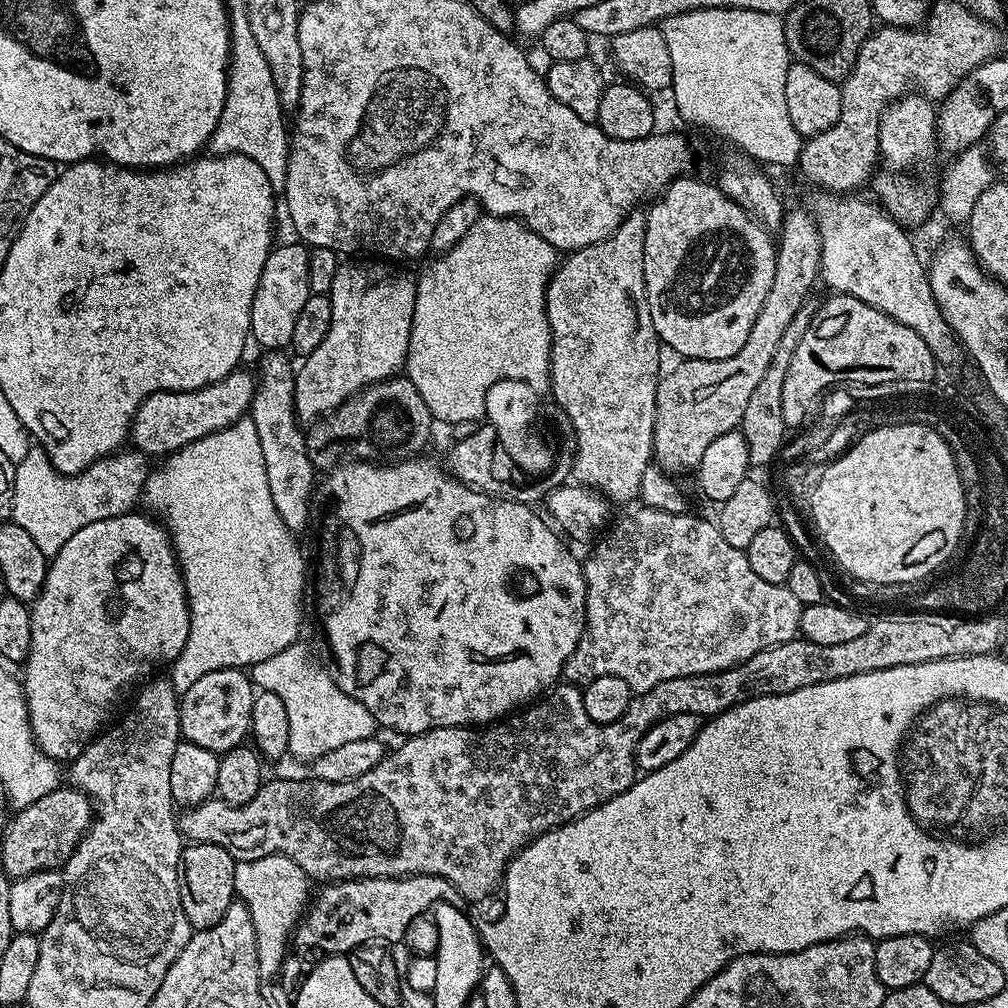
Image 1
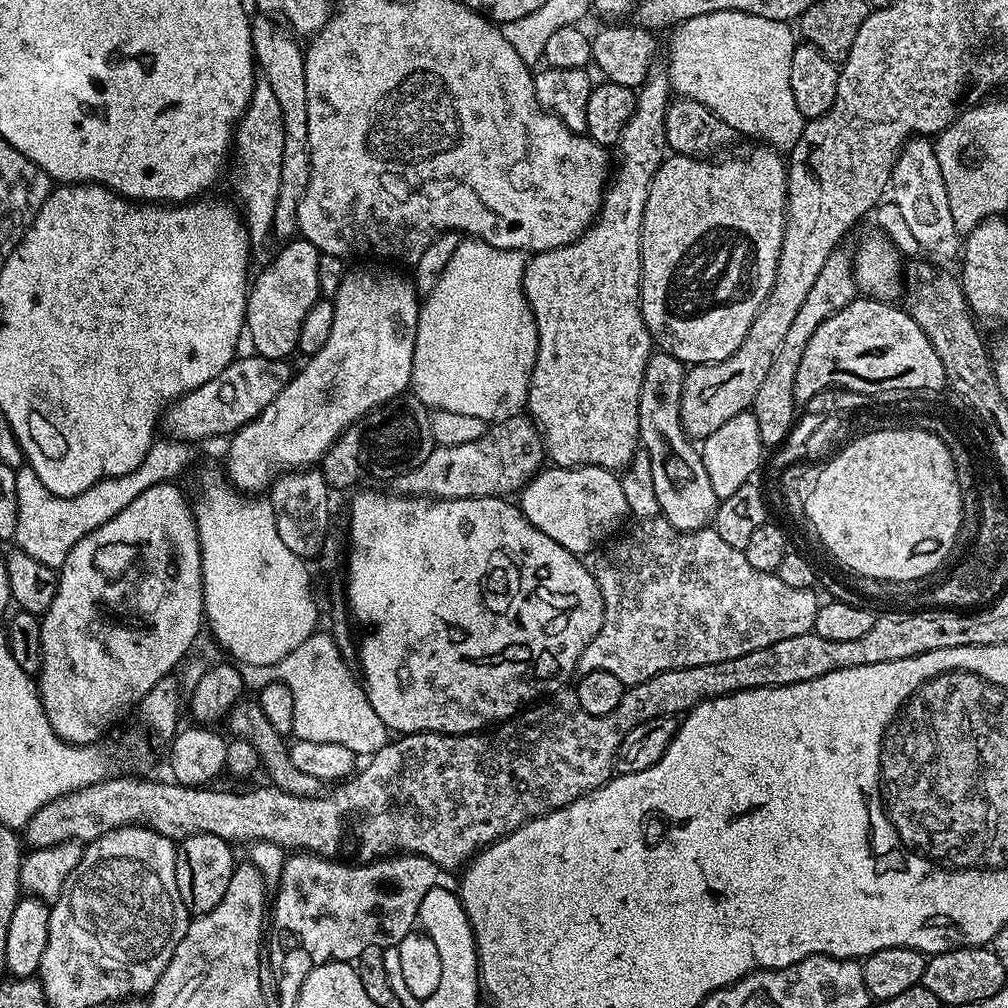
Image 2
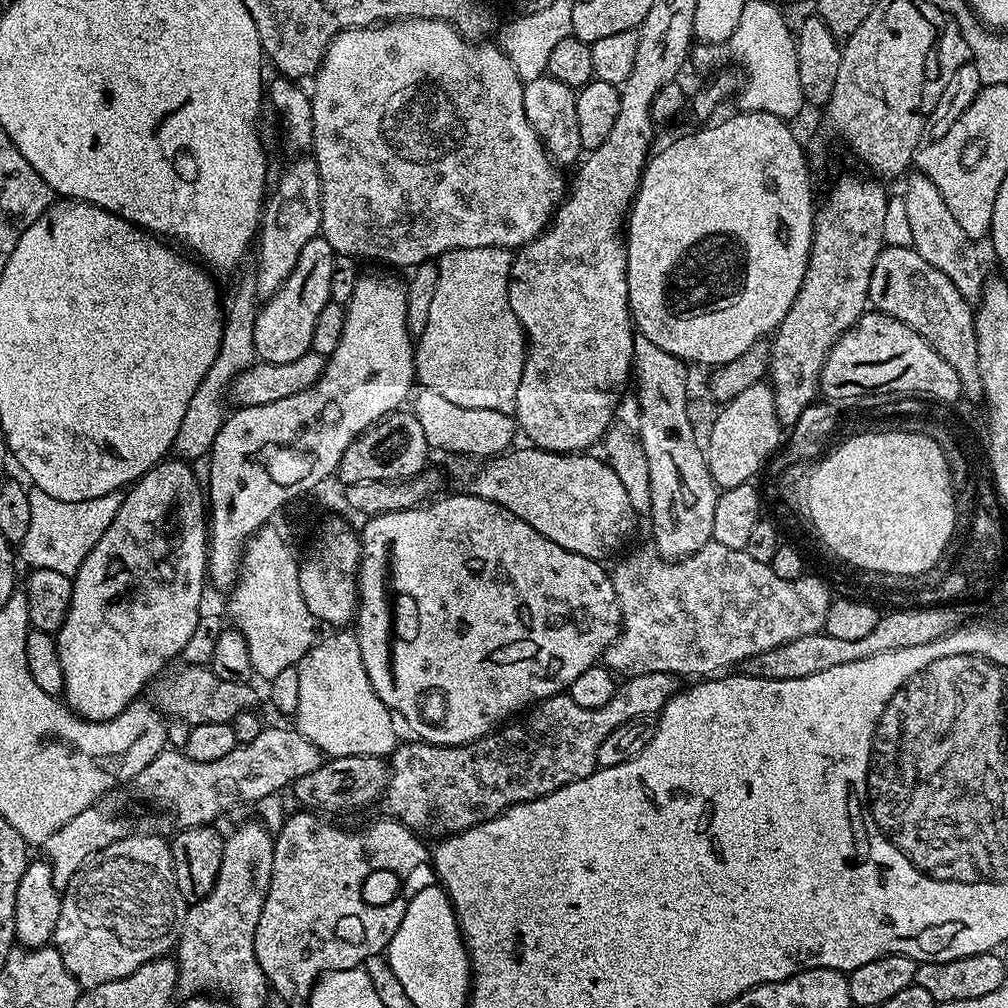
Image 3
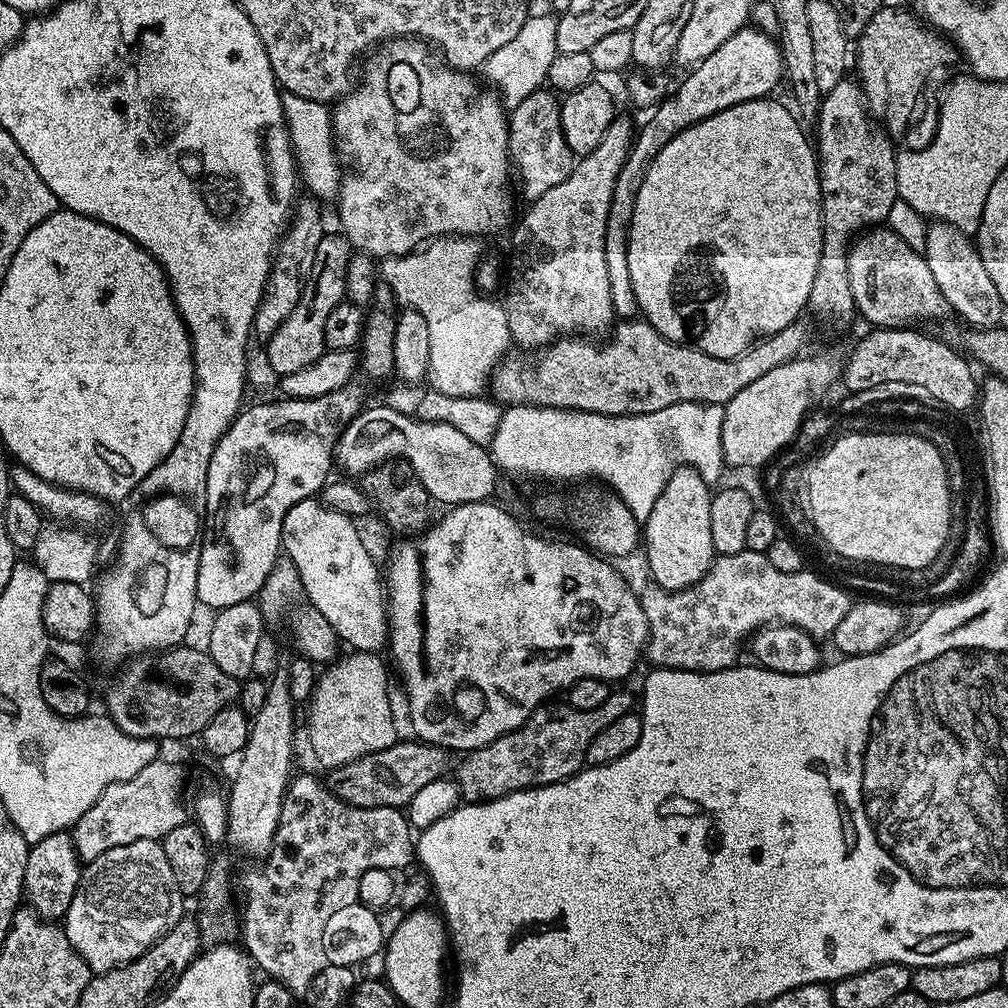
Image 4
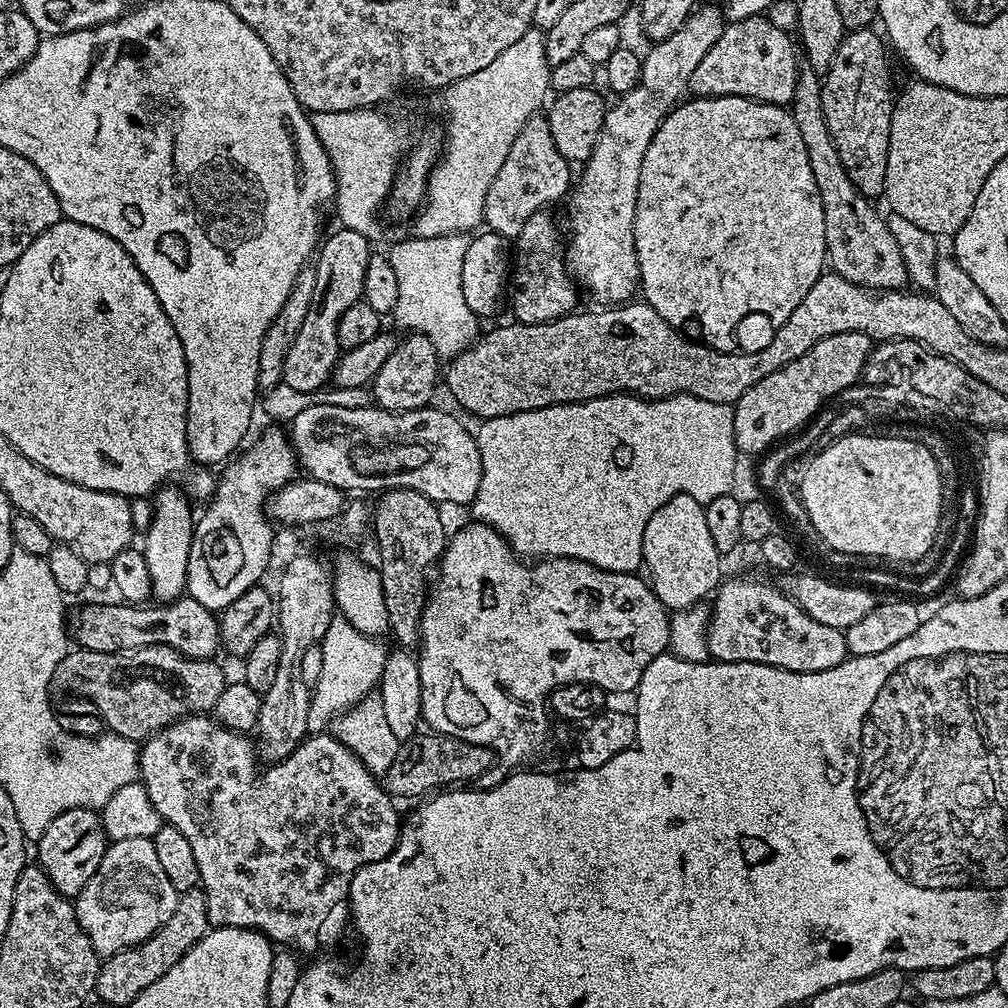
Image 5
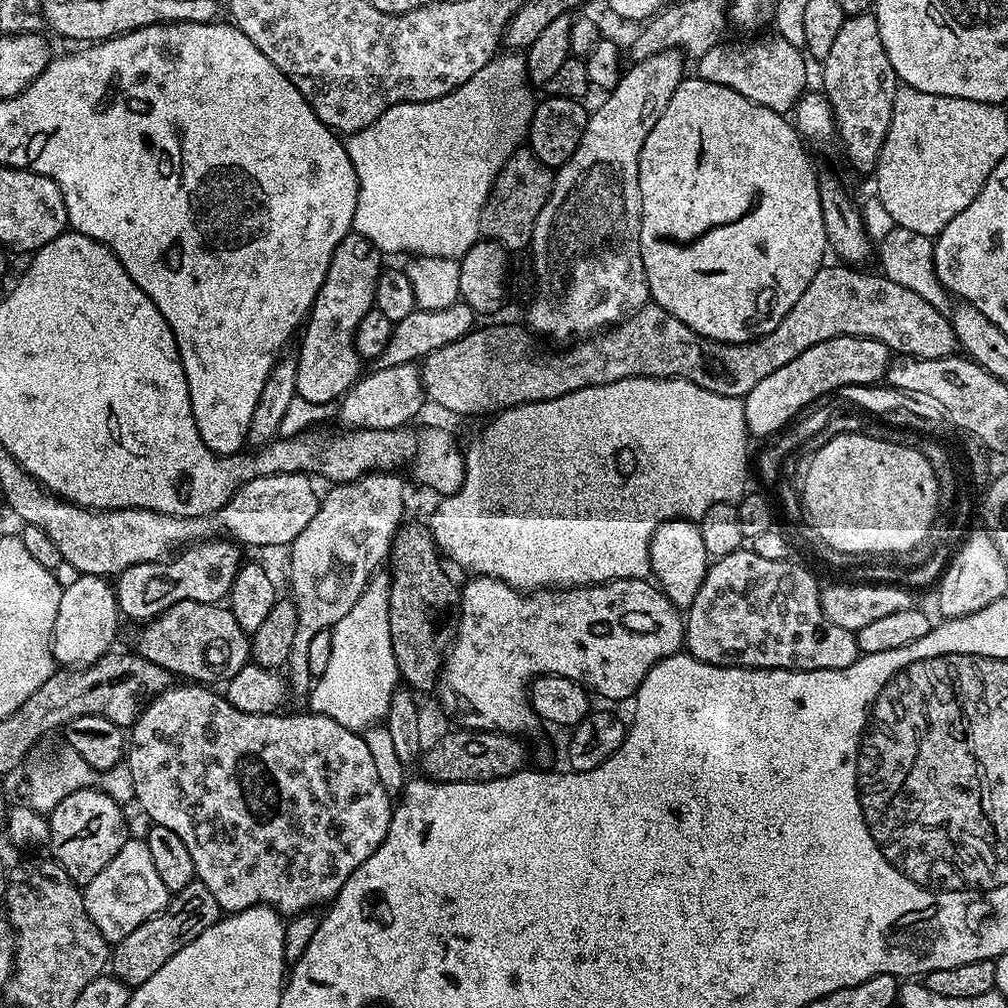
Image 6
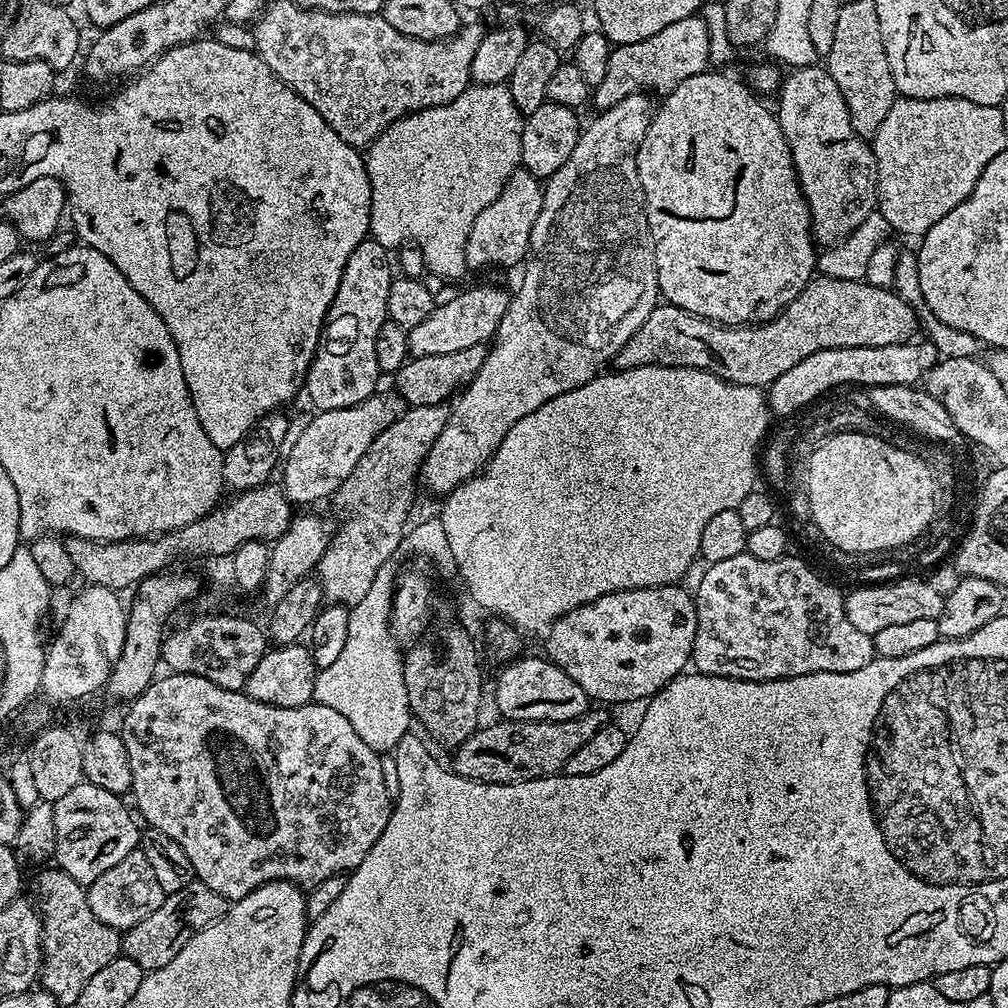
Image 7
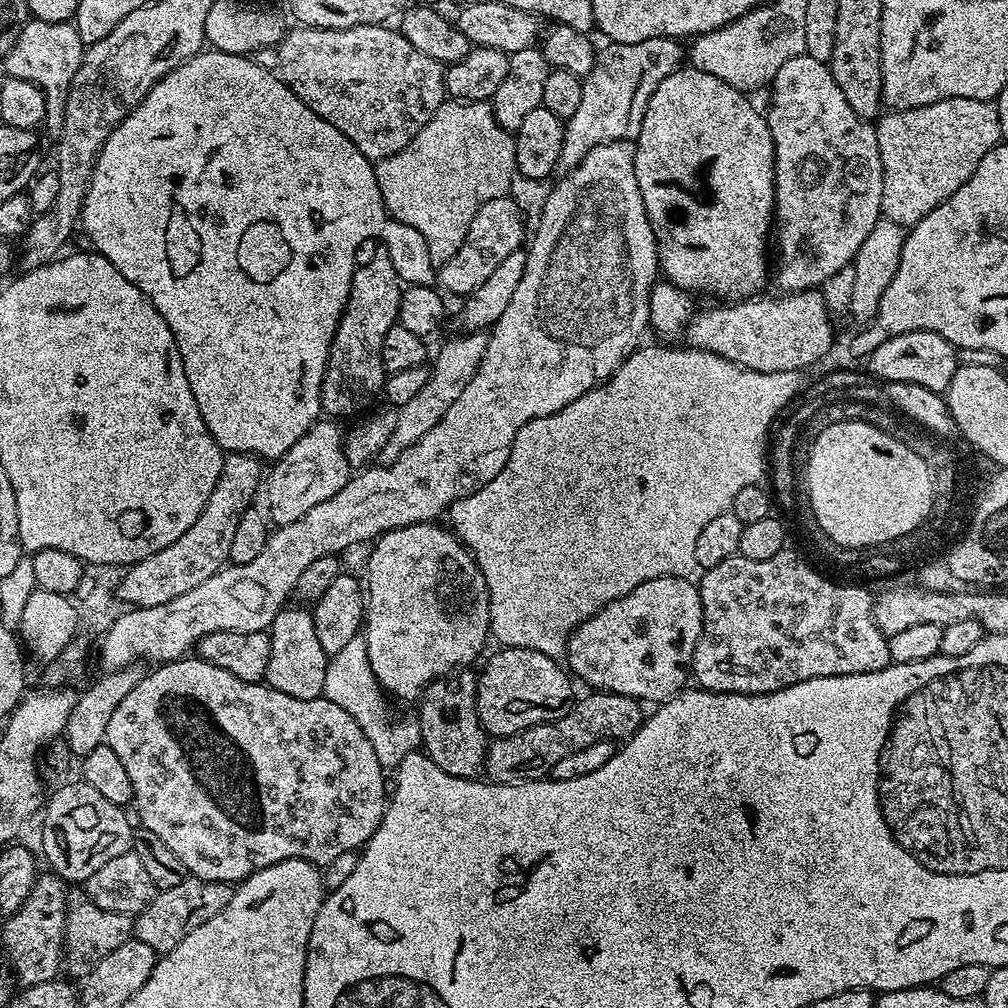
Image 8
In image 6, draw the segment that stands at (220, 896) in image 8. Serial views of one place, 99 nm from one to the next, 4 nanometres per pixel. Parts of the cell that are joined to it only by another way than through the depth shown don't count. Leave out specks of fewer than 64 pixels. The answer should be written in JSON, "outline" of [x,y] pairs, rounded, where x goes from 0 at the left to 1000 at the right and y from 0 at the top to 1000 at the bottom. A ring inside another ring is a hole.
{"outline":[[[196,872],[191,873],[188,879],[174,886],[158,907],[141,915],[141,919],[137,919],[137,923],[125,927],[125,931],[114,934],[109,944],[110,967],[126,976],[128,981],[137,979],[141,974],[145,974],[145,970],[157,966],[157,962],[161,962],[161,958],[165,958],[165,954],[169,954],[169,950],[173,950],[173,946],[177,942],[181,942],[181,938],[192,935],[192,931],[196,931],[196,927],[200,927],[205,921],[212,919],[219,911],[220,902],[216,899],[216,895],[212,895],[212,887],[208,887],[208,883],[204,883],[201,875]]]}

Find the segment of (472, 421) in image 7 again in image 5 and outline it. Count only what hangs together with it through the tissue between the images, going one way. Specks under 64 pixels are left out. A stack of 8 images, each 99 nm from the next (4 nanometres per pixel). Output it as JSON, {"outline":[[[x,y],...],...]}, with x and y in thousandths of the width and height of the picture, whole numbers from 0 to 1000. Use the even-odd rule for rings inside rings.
{"outline":[[[691,7],[690,11],[683,15],[683,21],[673,30],[669,30],[669,34],[665,34],[665,38],[650,41],[646,45],[647,49],[641,54],[638,53],[635,79],[624,91],[618,92],[612,98],[615,100],[608,107],[606,104],[600,110],[593,141],[585,157],[578,160],[579,172],[576,175],[574,172],[562,198],[563,222],[567,228],[567,243],[563,243],[562,246],[562,265],[569,275],[570,281],[578,289],[580,286],[592,298],[592,303],[614,304],[626,299],[630,295],[627,293],[632,293],[635,269],[633,252],[629,244],[629,208],[633,196],[633,181],[637,173],[637,157],[641,157],[641,145],[645,145],[653,125],[680,94],[692,62],[695,62],[700,52],[712,41],[719,25],[720,17],[713,7]]]}

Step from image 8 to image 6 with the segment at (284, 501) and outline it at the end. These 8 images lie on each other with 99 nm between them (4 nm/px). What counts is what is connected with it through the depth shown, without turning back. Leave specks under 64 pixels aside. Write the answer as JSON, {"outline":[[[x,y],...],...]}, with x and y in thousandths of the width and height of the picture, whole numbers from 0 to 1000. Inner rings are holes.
{"outline":[[[413,361],[399,363],[374,364],[373,369],[358,372],[342,393],[335,398],[337,417],[342,426],[366,425],[367,427],[383,427],[399,425],[410,420],[409,417],[423,402],[421,384],[417,367]]]}

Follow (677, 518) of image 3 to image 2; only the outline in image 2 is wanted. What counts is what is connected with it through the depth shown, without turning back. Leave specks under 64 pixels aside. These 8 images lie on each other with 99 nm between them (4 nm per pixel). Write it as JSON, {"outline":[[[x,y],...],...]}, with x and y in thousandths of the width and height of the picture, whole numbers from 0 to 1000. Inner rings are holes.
{"outline":[[[652,348],[643,357],[634,392],[634,431],[644,450],[656,511],[678,528],[703,523],[710,514],[713,496],[705,485],[694,447],[676,419],[676,393],[680,362],[667,352]]]}

